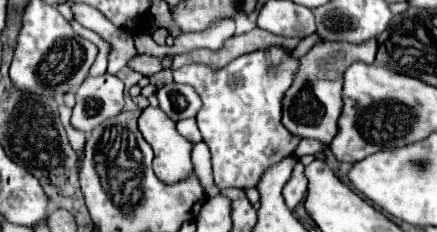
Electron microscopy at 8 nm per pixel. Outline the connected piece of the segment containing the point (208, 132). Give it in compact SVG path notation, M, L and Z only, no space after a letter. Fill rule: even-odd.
M274 47L274 49L242 55L234 59L230 65L226 65L224 69L210 69L208 65L186 65L174 71L174 81L192 85L202 99L202 109L198 111L196 121L202 133L202 141L210 147L212 153L212 171L216 175L218 189L256 187L258 179L268 167L294 153L296 145L300 143L300 137L288 133L280 123L280 119L282 119L282 97L292 83L296 67L298 67L298 59L292 59L290 51Z

